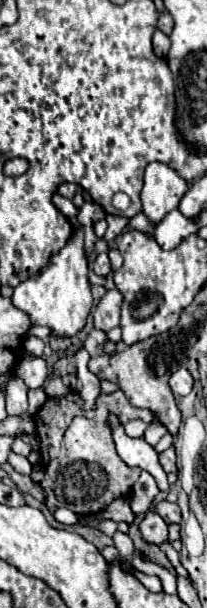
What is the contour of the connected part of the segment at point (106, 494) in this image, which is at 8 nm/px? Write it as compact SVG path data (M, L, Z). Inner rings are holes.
M71 391L61 399L49 397L41 407L41 411L35 415L41 465L45 473L41 487L47 495L47 507L51 513L59 507L67 507L77 515L97 513L105 509L113 499L131 493L131 487L141 473L139 467L125 465L117 455L109 427L109 413L115 413L119 421L129 421L129 419L153 421L155 413L133 407L123 395L123 391L115 391L111 395L101 393L97 397L95 409L91 411L83 411L81 405L83 405L81 395ZM51 461L55 461L57 467L51 467ZM53 475L57 479L55 483L53 483ZM51 491L55 493L55 499L51 499Z

